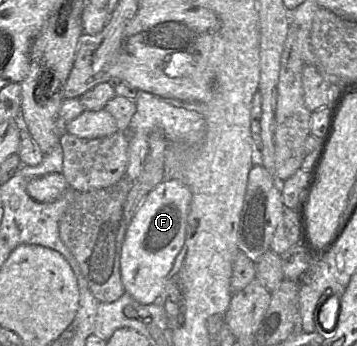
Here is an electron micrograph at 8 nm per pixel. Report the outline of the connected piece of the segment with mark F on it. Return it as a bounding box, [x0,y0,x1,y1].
[120,179,191,305]

